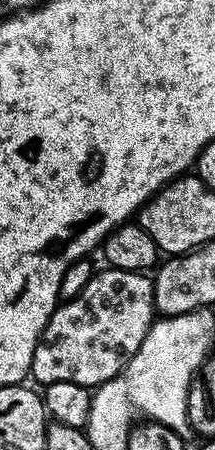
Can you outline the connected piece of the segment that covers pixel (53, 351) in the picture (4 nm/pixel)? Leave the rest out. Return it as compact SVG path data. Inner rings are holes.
M98 269L93 279L75 297L62 301L47 320L39 344L35 344L35 356L29 369L32 381L41 382L42 387L59 384L59 380L90 388L99 387L124 371L145 339L147 307L150 304L146 279L132 270L104 269Z

